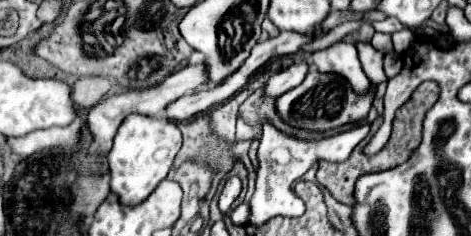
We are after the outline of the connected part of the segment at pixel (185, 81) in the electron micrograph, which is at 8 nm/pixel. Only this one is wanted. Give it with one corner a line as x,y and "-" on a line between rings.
195,64
195,66
185,66
177,72
173,72
171,76
167,76
165,82
151,86
147,90
127,90
125,94
117,94
117,96
107,96
105,100
101,100
97,106
93,106
87,114
87,126
93,134
93,148
99,148
103,154
107,154
111,150
113,144
113,136
119,128
119,124
129,116
129,114
145,114
145,116
157,116
161,114
173,100
181,98
183,94
195,92
199,86
203,86
207,80
205,74
205,64

